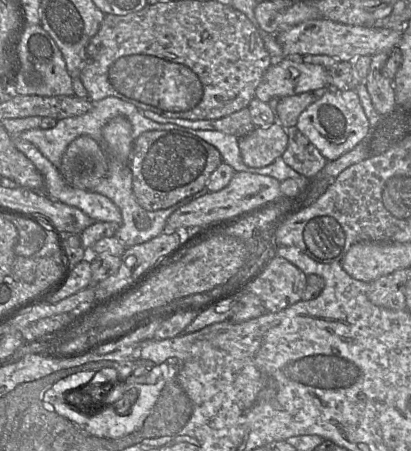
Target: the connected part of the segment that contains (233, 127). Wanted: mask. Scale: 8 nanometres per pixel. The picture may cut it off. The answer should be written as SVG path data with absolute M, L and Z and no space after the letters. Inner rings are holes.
M243 108L221 119L213 120L187 120L182 118L163 117L149 110L142 110L143 115L159 124L175 124L180 127L193 130L211 130L220 131L225 134L241 138L252 132L256 126L252 122L250 111Z

